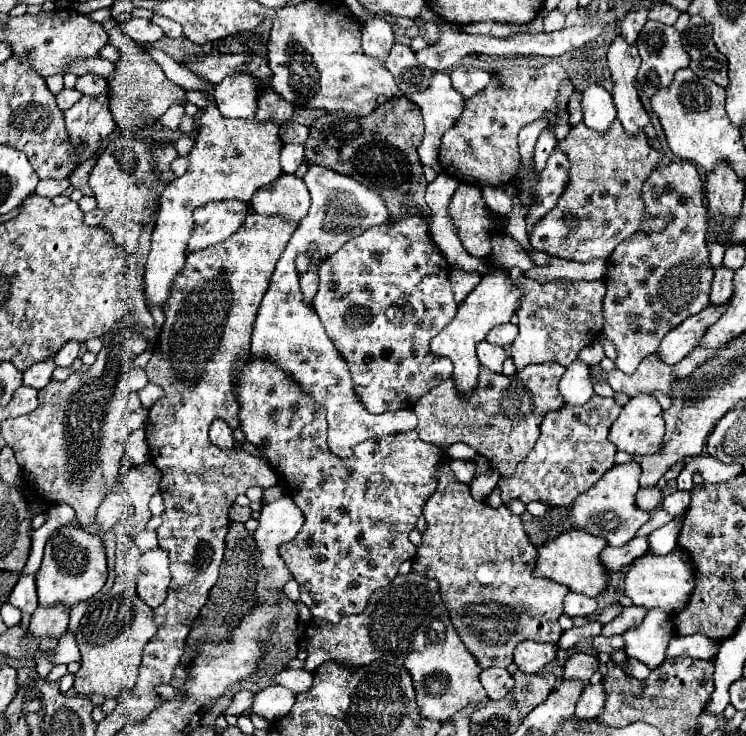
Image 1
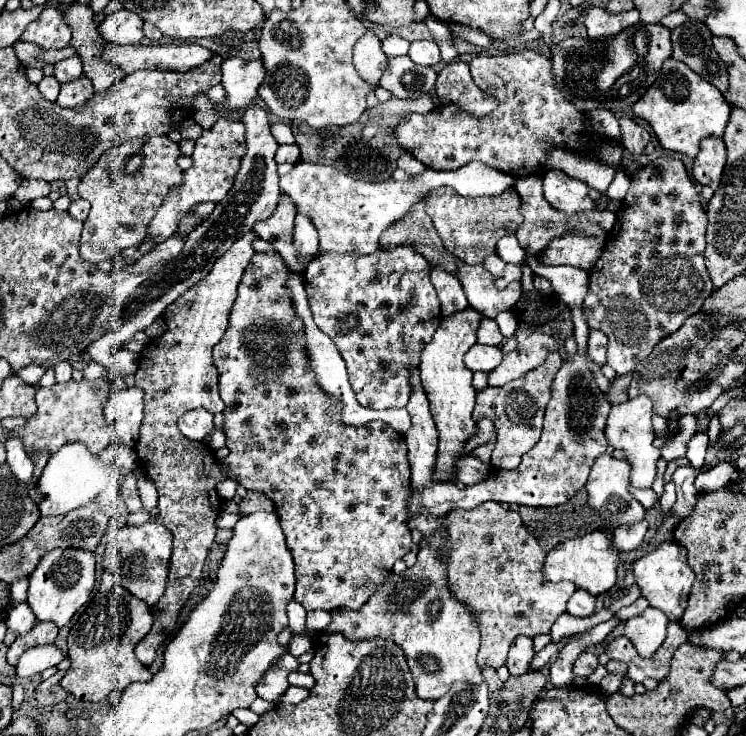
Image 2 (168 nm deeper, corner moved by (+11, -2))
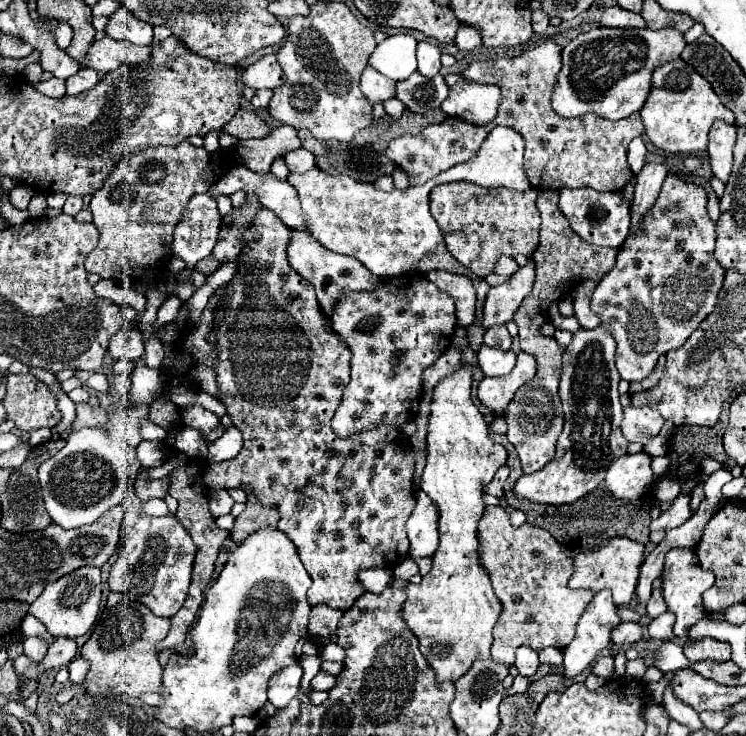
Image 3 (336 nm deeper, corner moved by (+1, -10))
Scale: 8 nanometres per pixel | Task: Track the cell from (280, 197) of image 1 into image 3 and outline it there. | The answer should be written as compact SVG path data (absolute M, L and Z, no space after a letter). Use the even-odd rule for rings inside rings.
M292 230L292 242L288 246L288 260L290 260L290 266L298 270L298 274L302 274L302 278L306 278L314 286L318 302L326 316L334 312L336 302L340 300L342 294L354 292L354 290L376 290L382 284L382 280L370 274L370 270L366 270L362 262L344 254L334 254L326 250L324 246L318 246L318 242L314 242L302 230Z

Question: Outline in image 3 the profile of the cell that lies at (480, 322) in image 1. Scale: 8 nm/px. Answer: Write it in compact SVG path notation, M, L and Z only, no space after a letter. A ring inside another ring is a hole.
M462 366L434 388L428 422L426 468L420 488L438 506L440 546L432 558L432 570L420 584L408 586L402 618L420 640L420 652L436 672L438 682L458 680L476 658L490 658L492 628L502 612L492 582L480 564L478 520L484 514L484 488L496 470L506 464L506 450L490 438L484 416L472 402L472 368Z

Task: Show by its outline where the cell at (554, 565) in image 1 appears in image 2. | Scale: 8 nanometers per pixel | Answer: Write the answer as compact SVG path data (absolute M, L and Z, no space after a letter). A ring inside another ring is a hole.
M596 530L580 538L570 538L568 542L562 542L560 546L554 546L542 566L542 574L550 582L574 582L578 588L588 590L592 596L598 596L602 592L608 592L616 584L616 568L618 568L620 556L610 550L610 538L608 534Z

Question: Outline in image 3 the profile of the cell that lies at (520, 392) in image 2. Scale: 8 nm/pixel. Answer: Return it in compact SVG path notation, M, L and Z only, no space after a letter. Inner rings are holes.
M540 190L536 200L538 212L542 216L540 226L540 246L532 254L534 266L536 266L536 280L532 292L524 298L522 306L514 314L514 322L518 324L520 348L536 358L538 370L536 376L518 388L514 400L504 410L506 422L508 422L508 440L514 444L524 474L532 474L540 468L544 468L556 452L556 440L564 426L564 412L562 402L558 396L558 382L562 374L562 352L564 348L552 340L546 338L540 328L544 322L548 322L548 306L554 300L560 300L568 296L568 292L574 288L574 284L580 284L586 278L598 278L598 274L608 272L616 262L616 248L598 248L574 234L570 230L570 224L566 216L558 210L558 190Z

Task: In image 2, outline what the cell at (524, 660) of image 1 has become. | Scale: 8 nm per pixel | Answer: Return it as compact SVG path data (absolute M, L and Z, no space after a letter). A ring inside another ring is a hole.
M520 636L512 642L510 650L508 650L508 660L506 666L510 670L512 676L522 676L530 672L530 662L534 658L534 646L532 646L532 638Z

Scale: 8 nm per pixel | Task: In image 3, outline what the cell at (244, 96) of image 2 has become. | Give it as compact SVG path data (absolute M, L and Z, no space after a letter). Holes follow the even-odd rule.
M276 52L272 54L266 54L262 56L258 62L250 64L244 72L242 72L242 82L246 86L252 86L254 90L260 90L260 88L278 88L286 82L286 76L282 72L282 66L278 64L278 58L276 58Z

